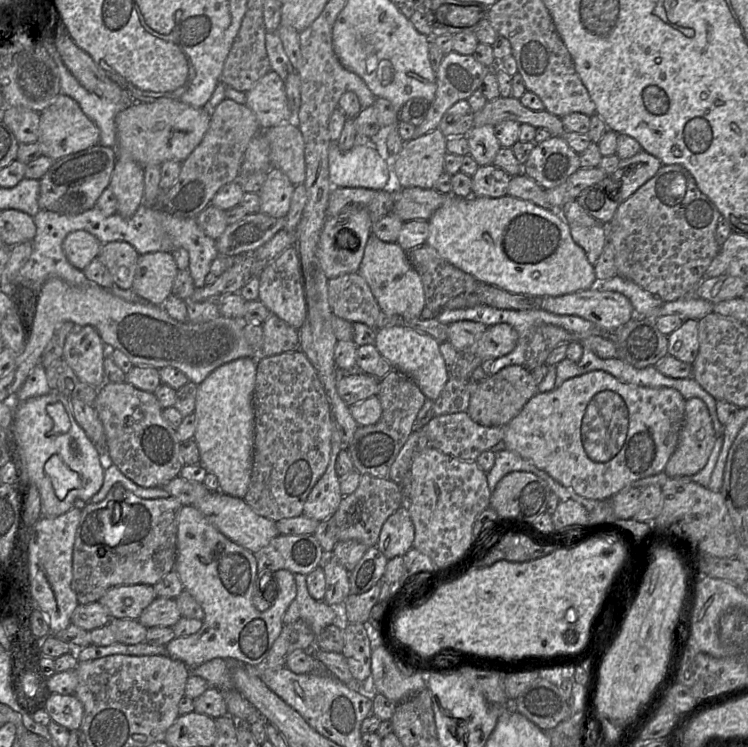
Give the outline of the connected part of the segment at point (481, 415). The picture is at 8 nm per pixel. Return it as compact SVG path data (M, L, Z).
M521 365L507 366L496 374L474 384L467 413L474 422L482 426L506 426L537 393L538 385L531 370Z

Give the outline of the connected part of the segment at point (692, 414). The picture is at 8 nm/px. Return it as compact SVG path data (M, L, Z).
M698 398L687 400L678 443L664 472L670 477L698 473L705 467L716 439L706 404Z

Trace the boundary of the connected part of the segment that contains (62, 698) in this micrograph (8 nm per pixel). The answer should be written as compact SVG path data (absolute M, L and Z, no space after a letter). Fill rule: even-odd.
M51 693L47 699L45 710L51 720L64 726L69 731L79 729L84 708L75 695L61 695Z

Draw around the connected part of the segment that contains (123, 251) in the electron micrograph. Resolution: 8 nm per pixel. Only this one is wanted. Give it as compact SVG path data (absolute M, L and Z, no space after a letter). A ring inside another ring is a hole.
M114 241L102 244L99 258L107 267L114 284L123 290L131 290L140 254L127 242Z

